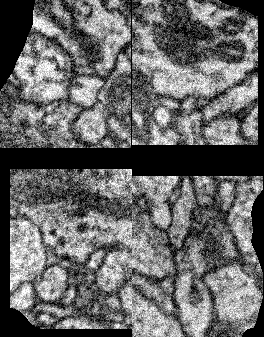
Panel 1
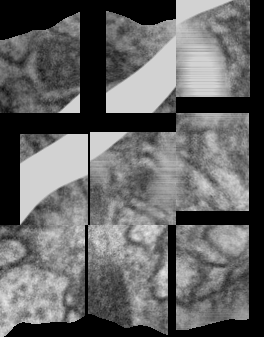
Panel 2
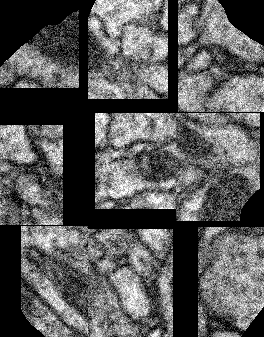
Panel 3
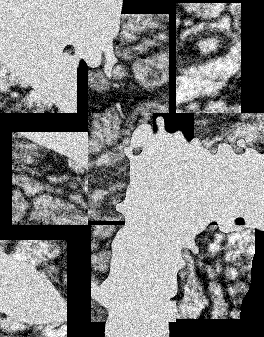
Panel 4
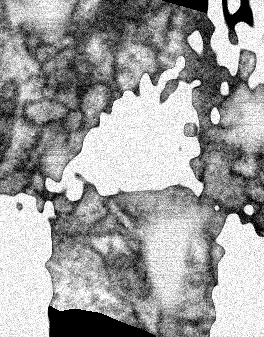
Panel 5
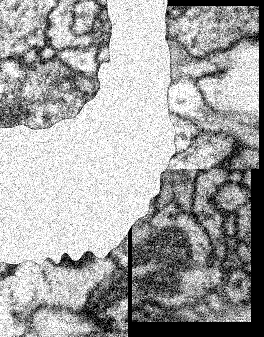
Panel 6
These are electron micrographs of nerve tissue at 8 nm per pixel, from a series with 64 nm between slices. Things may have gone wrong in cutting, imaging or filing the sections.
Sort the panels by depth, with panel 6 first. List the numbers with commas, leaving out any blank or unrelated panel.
6, 4, 1, 2, 3, 5

